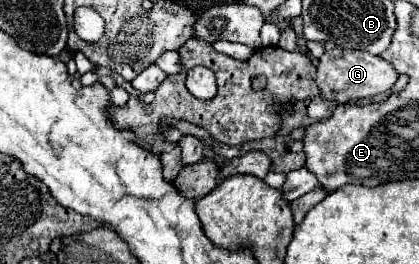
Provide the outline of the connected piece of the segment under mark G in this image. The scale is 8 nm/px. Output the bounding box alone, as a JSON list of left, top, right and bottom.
[316,48,398,102]

